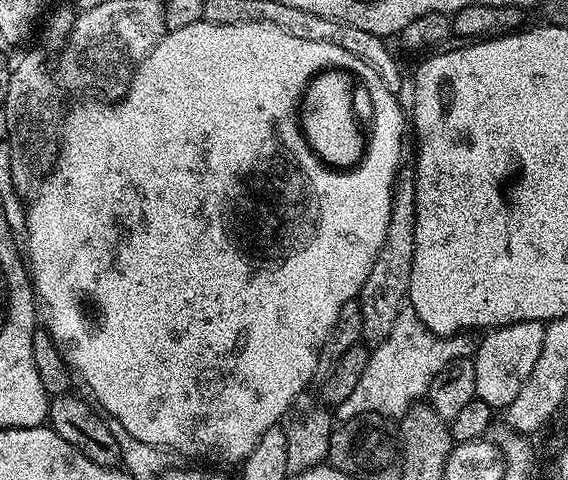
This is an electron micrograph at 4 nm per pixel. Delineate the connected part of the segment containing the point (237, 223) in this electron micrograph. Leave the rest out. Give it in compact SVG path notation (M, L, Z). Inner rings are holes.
M202 20L195 24L187 24L187 28L168 31L160 38L157 41L157 47L141 61L141 66L133 77L133 83L121 99L112 104L105 100L89 100L93 102L85 102L82 106L75 107L70 114L68 111L64 115L63 125L59 130L56 159L47 177L40 183L36 193L32 195L32 198L34 198L33 203L29 206L29 211L23 214L25 222L23 246L25 245L29 249L27 269L31 275L33 293L38 303L43 307L44 325L48 327L49 334L53 338L58 352L65 359L69 370L75 372L80 381L88 384L96 405L108 417L119 420L119 424L123 424L123 428L127 428L127 432L131 432L131 436L135 436L135 440L143 440L143 444L151 444L165 452L174 450L175 453L186 454L189 458L206 458L209 461L206 463L209 464L217 464L213 462L240 464L245 461L245 457L251 452L251 448L255 448L255 444L259 444L259 436L263 432L267 432L267 428L280 423L287 412L287 408L295 400L295 396L306 393L308 386L305 385L310 385L313 382L313 373L317 367L319 352L323 348L335 320L339 320L339 308L343 308L343 304L354 301L360 295L367 276L371 276L371 264L375 264L375 260L379 256L379 248L383 248L383 240L387 236L387 228L391 220L393 183L397 177L397 171L402 169L403 166L401 149L404 148L405 142L401 137L404 136L405 130L407 134L407 114L406 111L405 114L401 111L401 100L398 95L391 92L391 88L387 88L383 84L379 72L375 72L375 68L371 68L371 64L359 60L359 56L354 56L352 52L347 52L347 48L339 48L336 44L327 44L324 40L299 40L299 36L291 36L291 32L283 32L283 28L266 22L211 24ZM323 70L343 70L356 79L360 85L362 82L365 85L366 92L369 93L369 102L373 105L370 106L371 112L377 117L377 134L373 134L373 150L369 150L369 162L365 162L365 166L361 166L361 170L357 170L357 174L341 174L341 172L325 174L325 170L321 170L321 166L317 166L317 162L313 162L313 158L309 158L309 150L305 150L305 142L301 142L301 134L297 134L297 126L293 126L293 118L299 113L301 100L306 86L309 85L309 80ZM89 298L93 301L94 312L97 313L97 319L94 322L88 322L87 319L81 318L80 312L77 311L80 306L88 304Z

